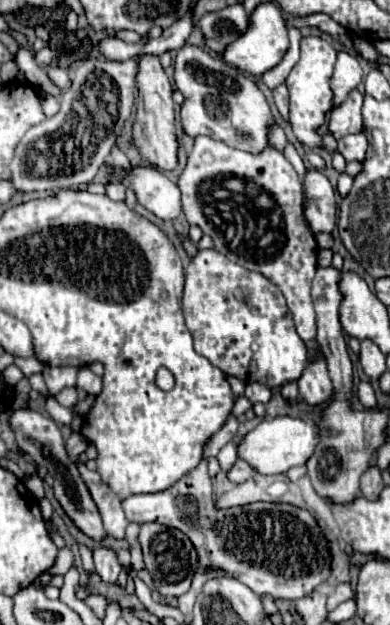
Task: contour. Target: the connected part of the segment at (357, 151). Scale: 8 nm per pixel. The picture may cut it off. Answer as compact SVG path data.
M360 132L360 134L350 134L350 136L340 138L336 152L340 152L346 158L346 162L354 162L354 160L362 162L366 154L366 146L368 146L366 136L362 136Z

